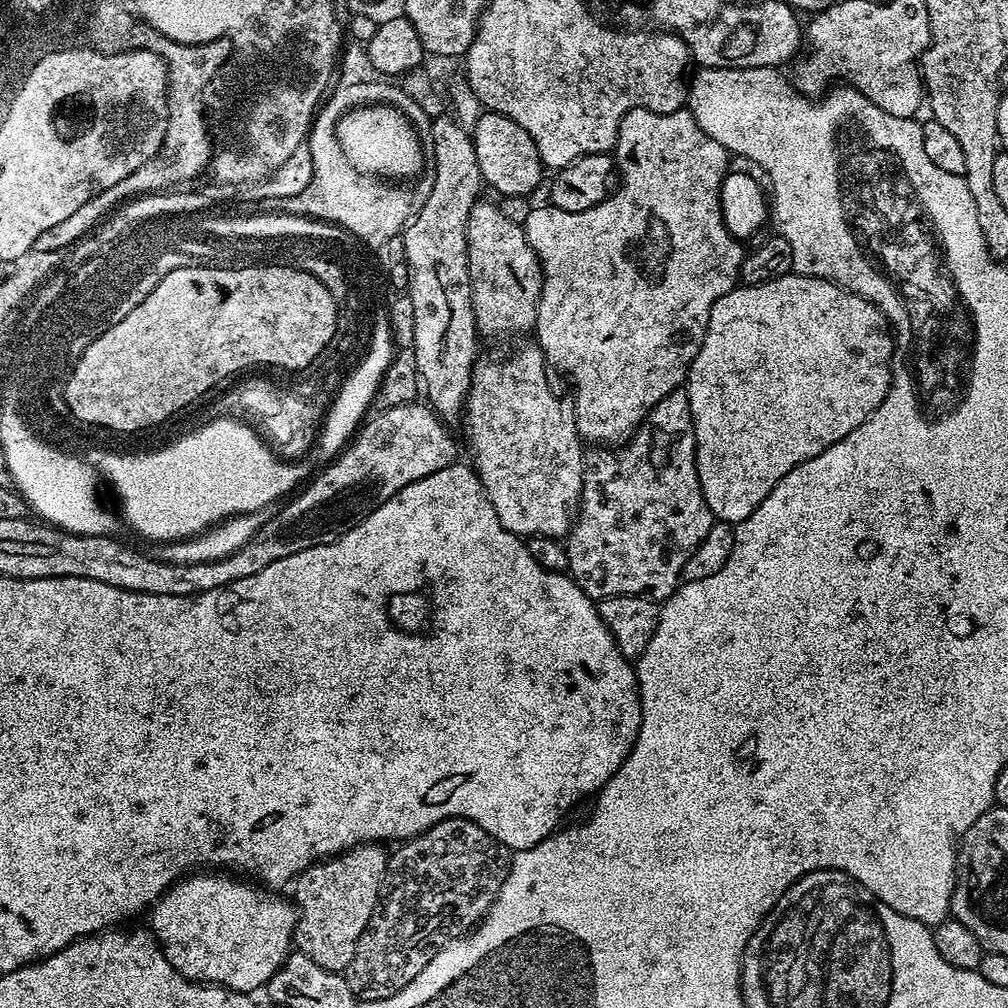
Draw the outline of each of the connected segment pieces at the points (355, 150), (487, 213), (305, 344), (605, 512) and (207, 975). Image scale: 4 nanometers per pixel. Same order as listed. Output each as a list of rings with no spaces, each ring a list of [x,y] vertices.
[[[365,104],[341,116],[336,124],[336,141],[342,146],[342,154],[346,154],[350,166],[364,175],[408,182],[419,177],[426,168],[426,149],[412,122],[397,108],[386,104]]]
[[[477,199],[468,219],[468,273],[477,333],[488,340],[531,333],[540,301],[540,260],[528,245],[524,225],[510,222],[499,203],[484,199]]]
[[[251,265],[250,270],[244,272],[222,272],[213,266],[191,266],[176,269],[166,278],[150,290],[150,294],[122,322],[110,326],[90,345],[82,354],[80,360],[72,368],[68,381],[64,386],[65,400],[69,404],[69,410],[82,423],[86,423],[97,428],[113,428],[116,432],[140,432],[143,428],[152,428],[155,424],[160,424],[163,420],[171,418],[175,412],[183,410],[187,404],[195,402],[199,396],[204,396],[215,384],[223,382],[227,376],[232,376],[235,372],[240,372],[243,368],[256,368],[259,364],[265,364],[268,368],[304,368],[328,343],[332,336],[337,335],[336,330],[336,306],[330,290],[322,284],[318,278],[301,269],[288,268],[286,265]]]
[[[677,390],[675,392],[671,392],[670,394],[666,394],[666,398],[662,398],[662,402],[658,402],[648,412],[648,416],[642,421],[639,428],[637,428],[631,440],[619,445],[619,447],[617,447],[615,450],[592,450],[587,453],[586,467],[584,470],[584,485],[582,486],[582,490],[580,491],[580,503],[578,505],[578,519],[575,521],[575,523],[573,523],[572,531],[569,532],[566,537],[566,547],[568,550],[567,575],[571,576],[572,581],[575,582],[575,584],[577,584],[580,589],[582,589],[583,592],[586,593],[586,595],[590,597],[591,600],[593,600],[593,602],[599,602],[601,600],[605,600],[606,598],[610,598],[611,596],[646,596],[650,600],[663,602],[667,600],[668,597],[671,596],[677,588],[680,587],[682,583],[682,577],[684,575],[684,567],[686,566],[686,562],[690,558],[690,554],[694,554],[694,550],[698,550],[698,546],[702,541],[704,541],[704,539],[706,538],[706,534],[710,534],[713,523],[714,517],[712,511],[710,510],[710,506],[706,506],[706,502],[704,501],[704,495],[702,494],[702,490],[700,489],[698,470],[696,469],[696,435],[694,434],[692,411],[690,410],[690,398],[688,397],[687,391]]]
[[[189,874],[176,881],[152,905],[151,931],[156,937],[156,943],[164,951],[166,962],[170,962],[170,966],[174,966],[182,978],[195,980],[197,984],[215,984],[235,992],[252,994],[255,988],[263,989],[267,985],[270,977],[288,957],[294,944],[292,932],[296,928],[295,907],[289,901],[287,904],[280,894],[259,887],[251,888],[243,882],[248,883],[228,874]]]

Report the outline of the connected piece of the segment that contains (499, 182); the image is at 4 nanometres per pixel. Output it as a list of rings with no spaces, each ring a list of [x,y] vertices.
[[[481,111],[470,132],[474,142],[474,154],[478,158],[478,170],[481,181],[488,184],[501,197],[522,196],[531,197],[531,192],[540,184],[540,179],[546,175],[546,169],[540,162],[540,155],[526,130],[518,126],[510,118],[497,112]]]

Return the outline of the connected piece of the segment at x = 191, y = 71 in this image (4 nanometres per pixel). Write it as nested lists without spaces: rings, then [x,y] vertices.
[[[143,22],[131,25],[130,40],[137,48],[146,48],[158,54],[168,67],[168,125],[166,138],[154,159],[148,160],[134,174],[122,178],[118,186],[110,186],[110,190],[102,190],[96,197],[96,216],[100,220],[104,208],[123,205],[129,198],[141,194],[163,193],[175,189],[175,184],[184,184],[207,169],[212,157],[212,138],[206,123],[205,109],[201,103],[206,84],[220,72],[220,67],[228,61],[232,52],[232,44],[227,37],[218,37],[214,41],[203,41],[200,44],[183,44],[172,41],[158,30],[149,28]]]

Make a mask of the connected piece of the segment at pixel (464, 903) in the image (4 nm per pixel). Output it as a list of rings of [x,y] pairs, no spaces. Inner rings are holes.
[[[450,818],[427,828],[420,836],[401,843],[400,848],[388,858],[386,883],[380,893],[374,914],[358,938],[354,958],[342,973],[344,981],[356,996],[357,1001],[385,1000],[398,994],[432,961],[434,954],[450,940],[455,940],[480,923],[490,910],[498,890],[508,873],[509,853],[503,844],[496,841],[482,826],[462,818]]]

